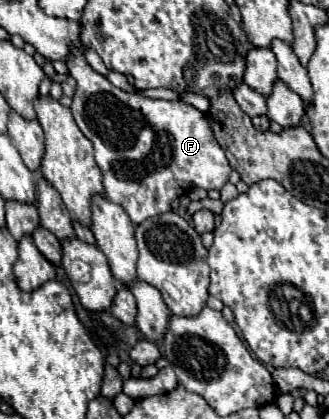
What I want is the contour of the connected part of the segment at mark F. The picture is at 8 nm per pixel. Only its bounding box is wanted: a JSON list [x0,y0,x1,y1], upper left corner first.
[66,50,232,224]

